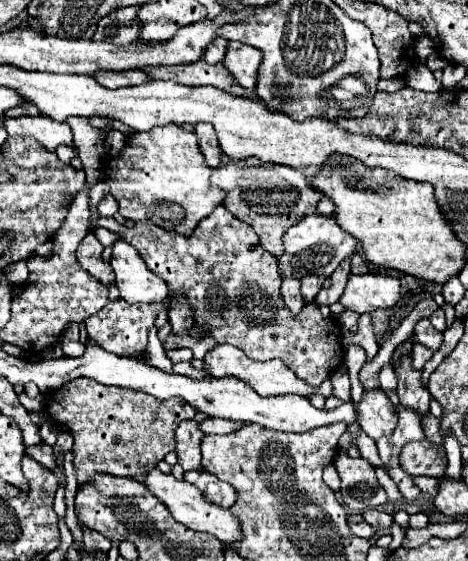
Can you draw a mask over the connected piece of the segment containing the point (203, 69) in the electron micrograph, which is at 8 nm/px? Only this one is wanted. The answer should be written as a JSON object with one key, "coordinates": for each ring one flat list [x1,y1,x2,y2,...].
{"coordinates":[[197,60,193,64,183,64,183,66,153,66,143,72,149,74,151,80,173,80,173,82,187,84,187,86,215,86,235,96,249,96,249,98,259,100,255,92,247,94,241,86,237,86,231,74,225,72,223,64,211,66,205,60]]}

